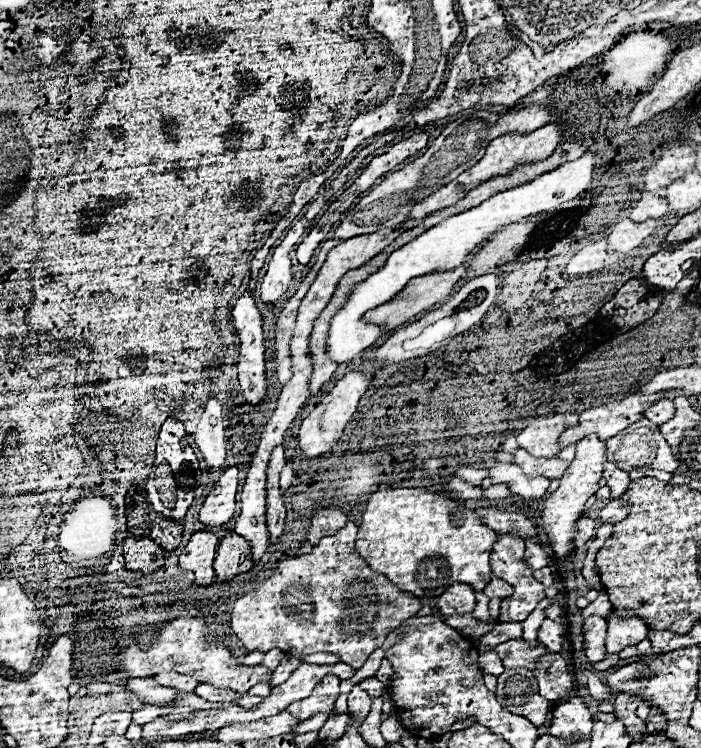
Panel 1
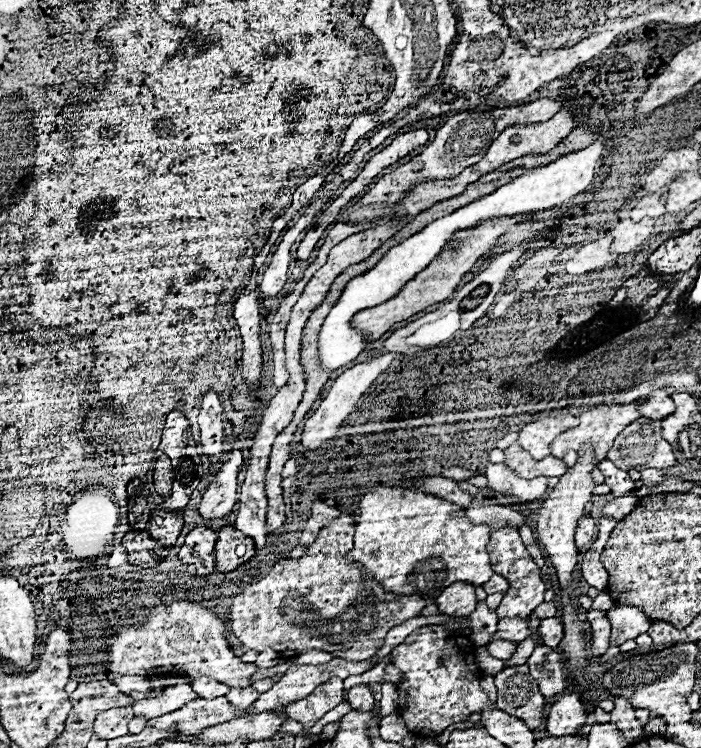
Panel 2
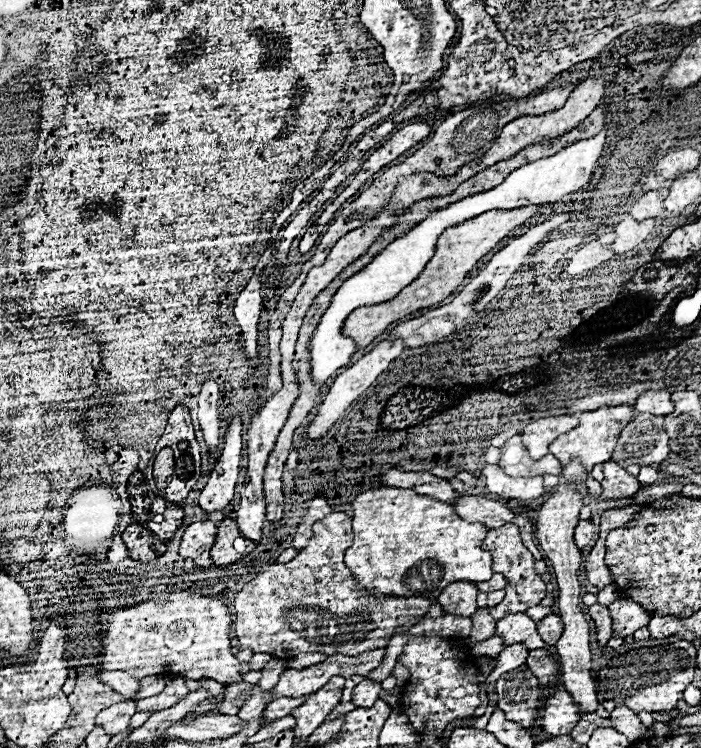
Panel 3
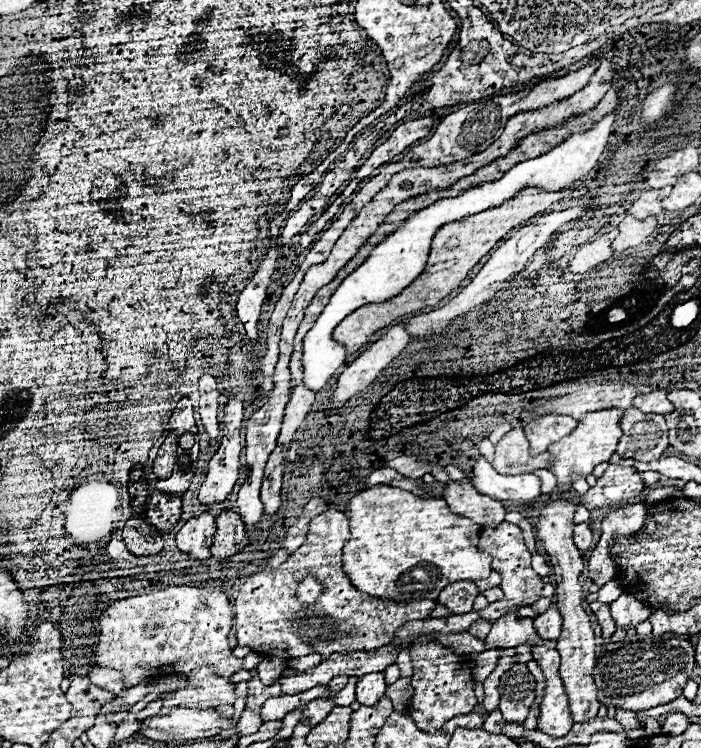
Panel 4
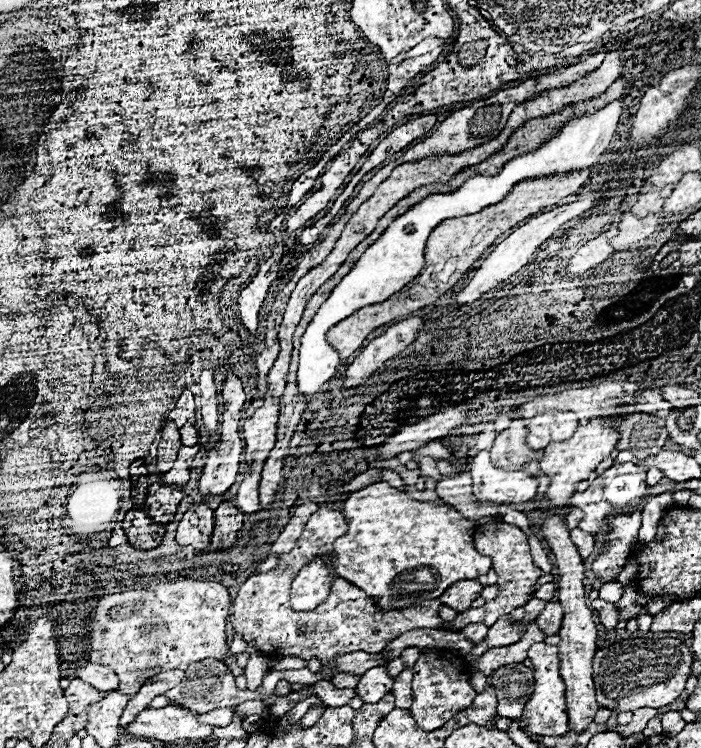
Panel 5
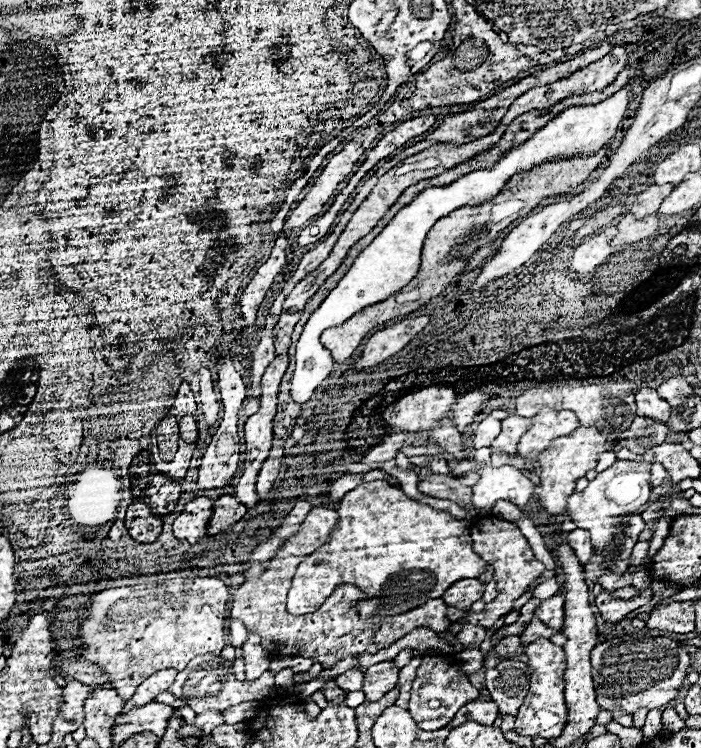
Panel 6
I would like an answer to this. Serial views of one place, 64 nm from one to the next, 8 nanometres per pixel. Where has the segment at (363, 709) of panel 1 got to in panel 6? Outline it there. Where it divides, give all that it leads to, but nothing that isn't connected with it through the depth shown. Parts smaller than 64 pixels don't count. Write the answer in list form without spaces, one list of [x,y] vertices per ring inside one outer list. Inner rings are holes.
[[[386,660],[380,664],[374,664],[366,670],[364,680],[364,694],[368,700],[380,700],[390,688],[398,684],[400,670],[394,666],[394,660]]]

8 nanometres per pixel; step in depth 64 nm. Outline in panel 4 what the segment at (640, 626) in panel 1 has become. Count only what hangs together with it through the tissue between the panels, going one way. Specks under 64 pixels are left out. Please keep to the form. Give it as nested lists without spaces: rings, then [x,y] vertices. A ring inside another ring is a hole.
[[[624,590],[624,594],[610,604],[610,610],[612,610],[612,616],[616,620],[618,626],[624,626],[624,628],[630,628],[630,626],[636,626],[640,624],[642,620],[648,620],[650,618],[650,608],[636,600],[628,590]]]

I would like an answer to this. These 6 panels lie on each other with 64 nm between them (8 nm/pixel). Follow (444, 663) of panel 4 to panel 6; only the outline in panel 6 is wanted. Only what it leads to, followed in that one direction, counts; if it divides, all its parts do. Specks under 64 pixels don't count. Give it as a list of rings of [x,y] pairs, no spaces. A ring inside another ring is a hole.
[[[424,656],[424,664],[418,666],[416,678],[412,682],[410,690],[410,702],[408,702],[408,712],[416,720],[416,724],[422,730],[440,730],[444,728],[458,708],[462,704],[468,704],[470,700],[476,700],[480,692],[470,684],[468,676],[462,672],[458,666],[458,660],[452,656]]]

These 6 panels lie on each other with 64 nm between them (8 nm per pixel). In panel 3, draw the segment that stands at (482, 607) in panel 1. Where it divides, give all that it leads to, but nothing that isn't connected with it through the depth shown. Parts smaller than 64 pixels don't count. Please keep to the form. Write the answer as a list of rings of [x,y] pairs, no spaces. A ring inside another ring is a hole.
[[[478,608],[474,614],[474,624],[472,624],[472,629],[469,637],[476,642],[480,640],[488,640],[494,636],[494,628],[496,628],[496,620],[488,614],[488,608]]]

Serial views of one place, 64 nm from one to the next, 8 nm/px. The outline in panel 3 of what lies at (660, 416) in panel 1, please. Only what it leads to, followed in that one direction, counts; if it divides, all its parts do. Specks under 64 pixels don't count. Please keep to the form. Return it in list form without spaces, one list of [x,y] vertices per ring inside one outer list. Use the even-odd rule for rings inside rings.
[[[648,390],[644,394],[640,394],[636,398],[636,404],[634,408],[638,412],[644,412],[644,414],[654,414],[654,416],[666,416],[670,412],[674,412],[674,402],[670,400],[670,392],[668,390]]]

